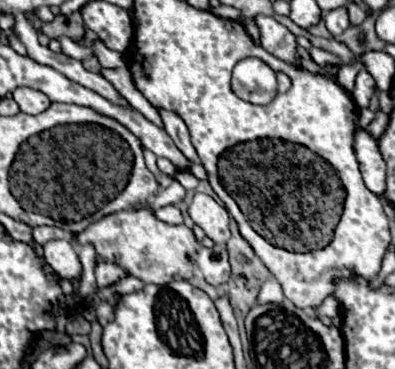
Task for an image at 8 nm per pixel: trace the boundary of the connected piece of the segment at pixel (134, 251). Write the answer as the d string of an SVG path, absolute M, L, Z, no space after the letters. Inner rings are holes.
M129 207L107 215L103 221L95 221L95 225L75 233L71 243L93 245L101 259L117 263L121 269L141 279L143 283L169 283L177 275L191 279L193 269L197 267L195 255L201 247L201 243L195 239L195 233L187 225L169 225L157 219L155 211L149 207Z

